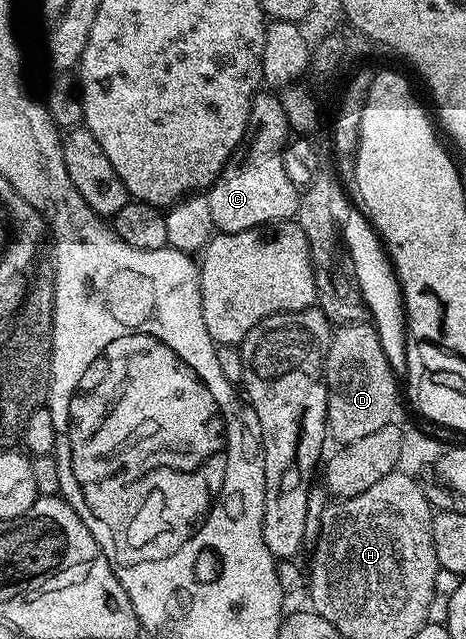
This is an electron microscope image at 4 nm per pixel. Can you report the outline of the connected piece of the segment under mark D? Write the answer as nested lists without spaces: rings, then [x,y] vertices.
[[[365,323],[362,325],[342,325],[333,328],[330,347],[326,351],[326,359],[324,360],[324,382],[328,388],[328,437],[331,440],[336,440],[335,444],[337,446],[349,445],[354,443],[354,439],[363,439],[365,435],[370,435],[382,427],[393,424],[395,417],[392,416],[396,413],[396,385],[398,385],[398,379],[394,375],[390,363],[386,363],[386,351],[382,351],[382,339],[378,339],[378,331],[375,325]]]

